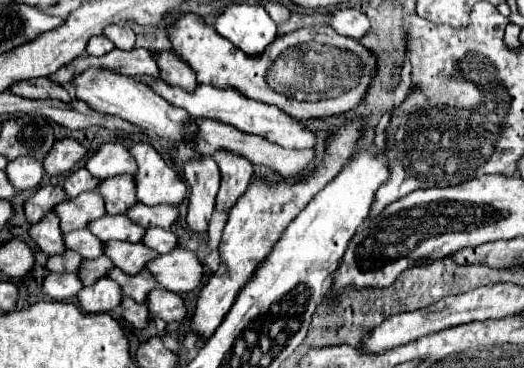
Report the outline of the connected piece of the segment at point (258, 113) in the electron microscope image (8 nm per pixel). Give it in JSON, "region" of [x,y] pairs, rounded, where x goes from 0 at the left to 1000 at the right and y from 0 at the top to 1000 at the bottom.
{"region":[[[309,217],[286,223],[309,266],[321,277],[332,277],[332,288],[347,288],[363,315],[370,321],[401,321],[401,326],[420,326],[439,342],[454,342],[454,353],[469,353],[473,364],[492,364],[515,386],[531,386],[542,402],[599,402],[607,391],[607,370],[592,353],[584,353],[576,337],[561,332],[542,299],[531,288],[515,288],[504,277],[485,277],[481,266],[469,266],[466,255],[443,245],[443,239],[412,239],[412,234],[389,234],[382,228],[370,250],[355,250],[336,234],[317,234]]]}

